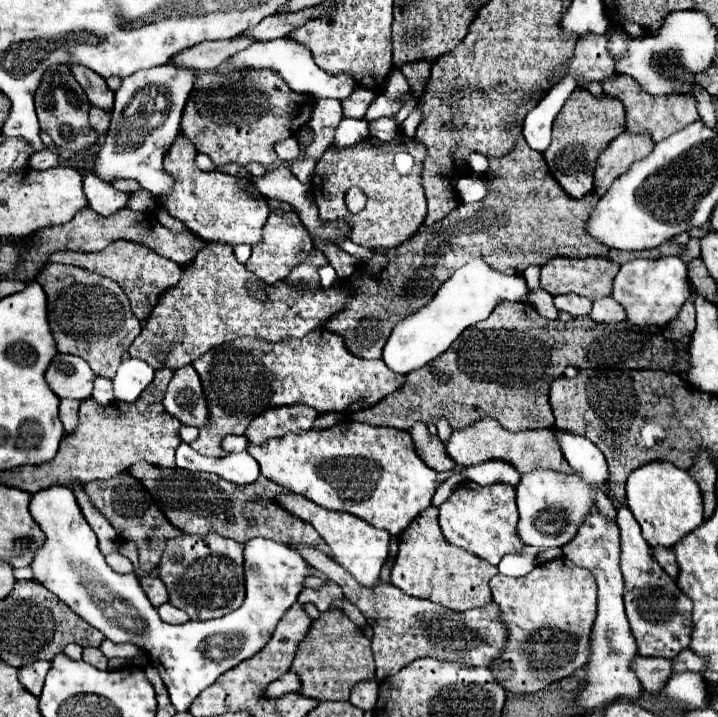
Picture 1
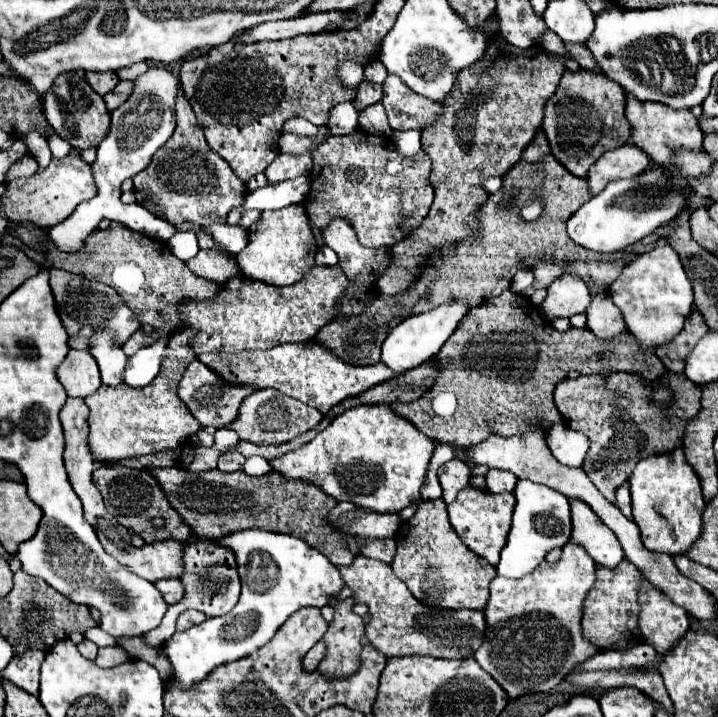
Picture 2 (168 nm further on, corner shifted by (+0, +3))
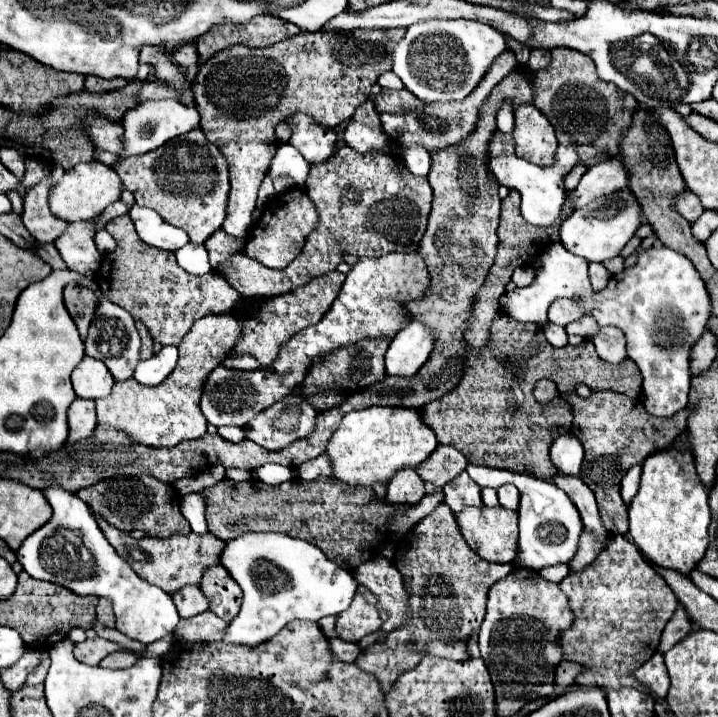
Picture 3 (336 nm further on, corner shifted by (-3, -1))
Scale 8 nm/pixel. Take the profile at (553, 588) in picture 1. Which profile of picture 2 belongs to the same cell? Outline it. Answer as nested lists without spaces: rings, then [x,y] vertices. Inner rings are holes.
[[[573,543],[563,547],[563,555],[557,563],[543,561],[537,569],[521,579],[507,579],[497,575],[491,581],[491,597],[485,607],[487,633],[481,649],[477,649],[477,663],[507,691],[509,699],[521,697],[525,693],[541,693],[557,687],[577,665],[593,657],[599,647],[595,647],[589,639],[583,637],[581,617],[583,617],[583,601],[589,589],[595,583],[595,565],[593,559]]]

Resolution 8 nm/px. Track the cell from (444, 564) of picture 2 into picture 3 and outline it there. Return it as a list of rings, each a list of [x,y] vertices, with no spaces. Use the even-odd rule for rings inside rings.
[[[446,503],[414,525],[398,543],[394,559],[408,593],[408,621],[390,631],[384,641],[370,645],[356,657],[356,665],[374,675],[388,693],[398,677],[412,671],[426,655],[468,661],[468,641],[486,615],[488,589],[512,571],[508,563],[486,563],[464,541]]]

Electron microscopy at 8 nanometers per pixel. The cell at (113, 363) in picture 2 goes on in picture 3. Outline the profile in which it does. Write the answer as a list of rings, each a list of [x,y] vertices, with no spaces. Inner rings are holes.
[[[100,297],[100,303],[96,307],[96,315],[90,323],[90,329],[88,329],[88,337],[86,337],[86,355],[88,357],[94,357],[98,361],[102,361],[110,373],[114,375],[116,381],[126,381],[134,375],[134,369],[140,361],[140,335],[138,335],[138,329],[134,325],[134,319],[132,315],[122,309],[120,305],[112,303],[110,299]]]

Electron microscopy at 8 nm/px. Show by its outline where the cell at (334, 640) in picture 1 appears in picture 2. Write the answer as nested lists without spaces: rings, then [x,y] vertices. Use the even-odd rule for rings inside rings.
[[[345,599],[335,605],[335,617],[329,623],[323,643],[327,647],[317,671],[327,679],[345,679],[361,669],[365,623],[353,613],[353,599]]]

